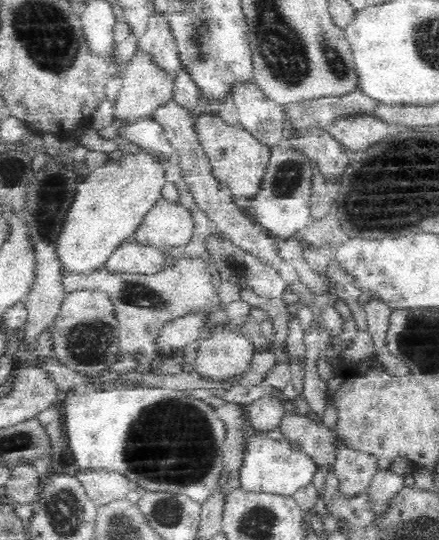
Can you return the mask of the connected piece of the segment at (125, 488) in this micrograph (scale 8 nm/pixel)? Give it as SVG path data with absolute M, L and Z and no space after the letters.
M106 468L80 469L73 476L87 498L96 506L126 498L134 484L121 473Z

